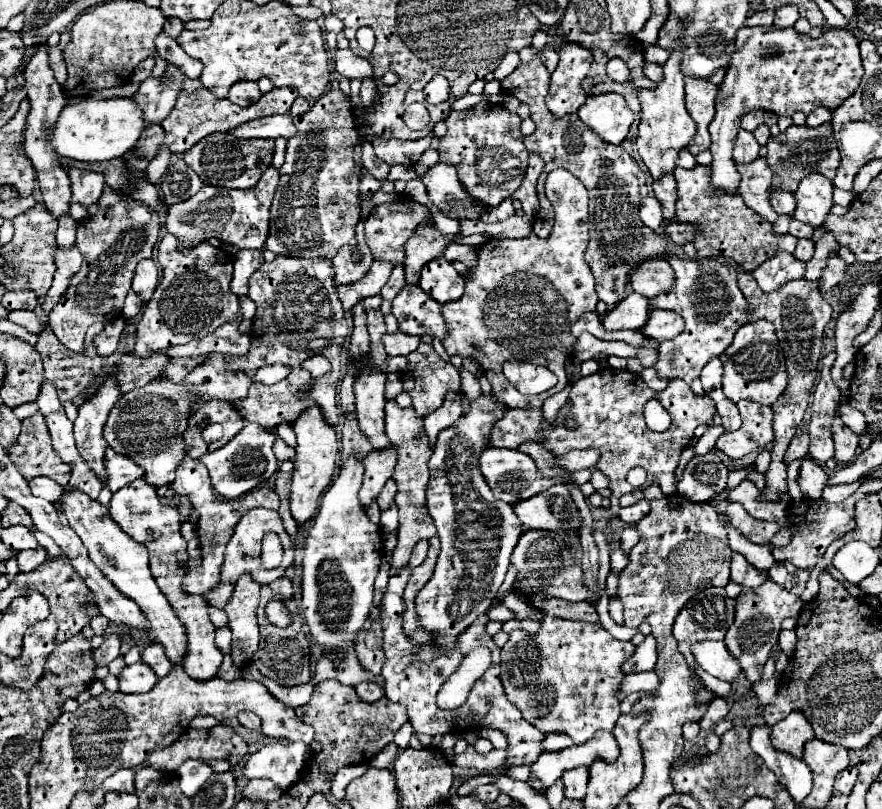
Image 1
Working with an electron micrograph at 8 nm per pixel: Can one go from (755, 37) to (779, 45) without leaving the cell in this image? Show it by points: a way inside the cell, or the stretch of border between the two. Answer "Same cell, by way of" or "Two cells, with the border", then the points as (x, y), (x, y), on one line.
Same cell, by way of (757, 48)

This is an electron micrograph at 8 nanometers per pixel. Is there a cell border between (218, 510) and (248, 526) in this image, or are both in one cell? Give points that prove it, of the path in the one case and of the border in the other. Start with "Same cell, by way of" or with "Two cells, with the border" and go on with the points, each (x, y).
Two cells, with the border (222, 566), (225, 547), (233, 538), (235, 527), (244, 514), (259, 507), (278, 511)

